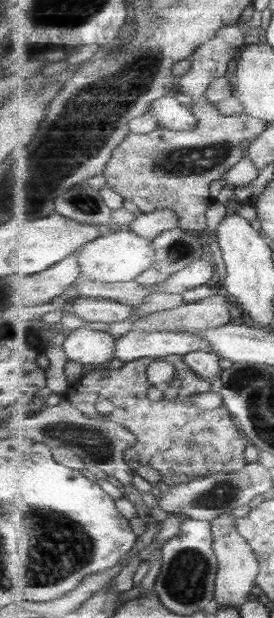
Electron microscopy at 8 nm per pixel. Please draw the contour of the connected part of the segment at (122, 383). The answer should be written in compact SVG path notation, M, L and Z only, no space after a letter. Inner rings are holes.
M169 355L161 360L173 363L179 377L178 395L173 400L151 401L149 387L152 384L147 379L147 371L154 363L153 357L145 357L133 362L127 362L123 367L111 369L93 369L74 385L71 385L67 399L87 417L115 421L132 431L138 442L126 450L124 458L135 470L139 465L149 465L160 472L163 484L168 487L187 484L195 478L202 478L217 472L236 472L242 470L248 463L245 459L245 447L250 445L250 439L231 421L232 414L224 407L215 411L203 411L195 407L192 397L198 393L211 391L211 383L195 374L179 355ZM106 398L114 404L114 410L109 415L102 416L97 411L97 401Z

